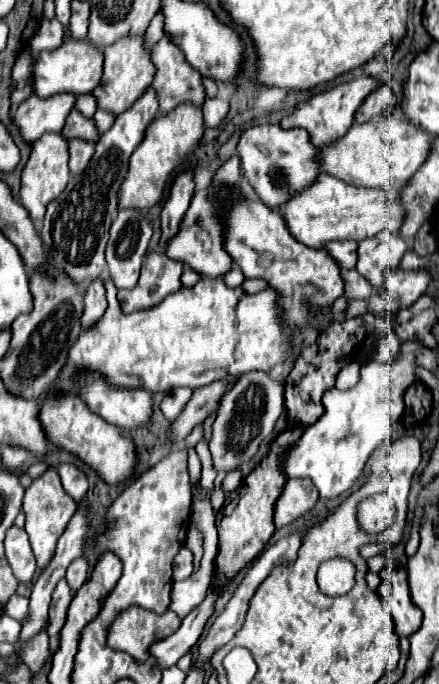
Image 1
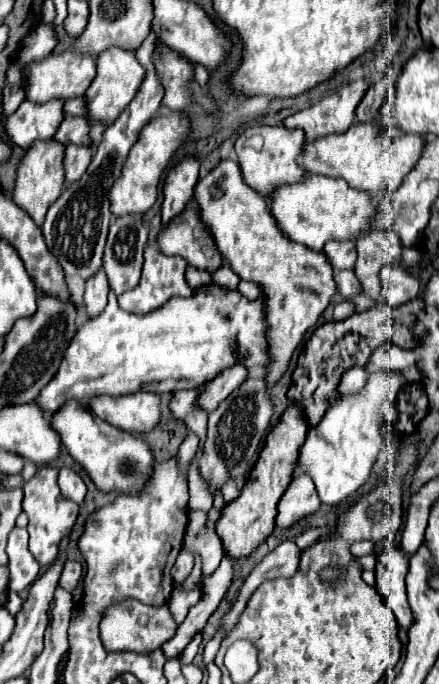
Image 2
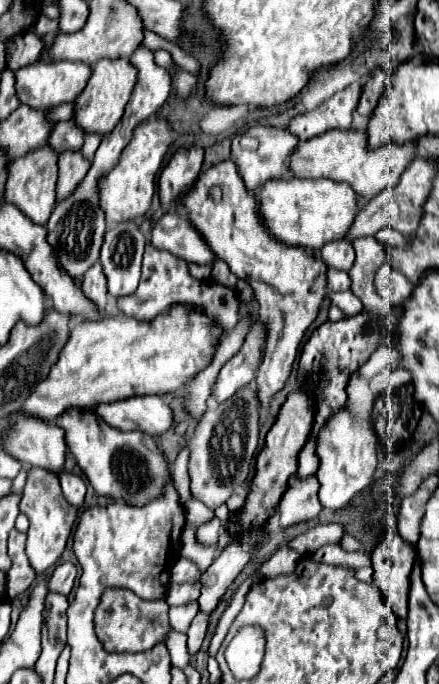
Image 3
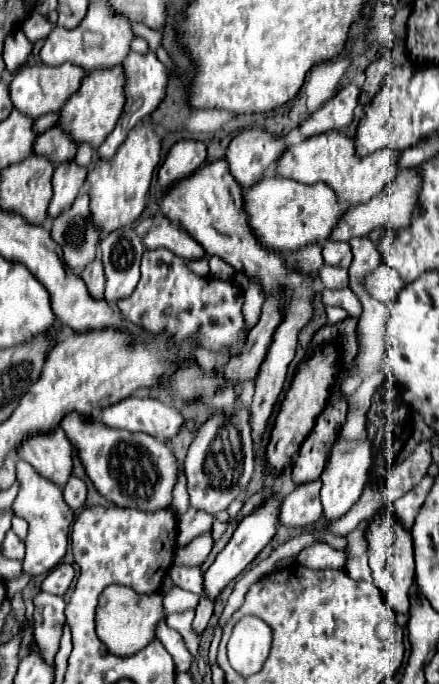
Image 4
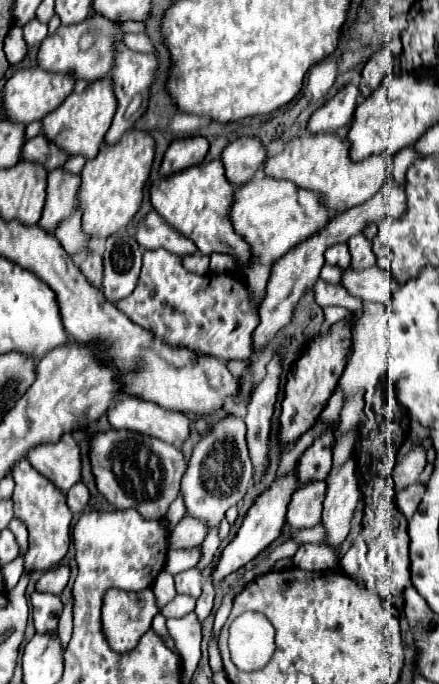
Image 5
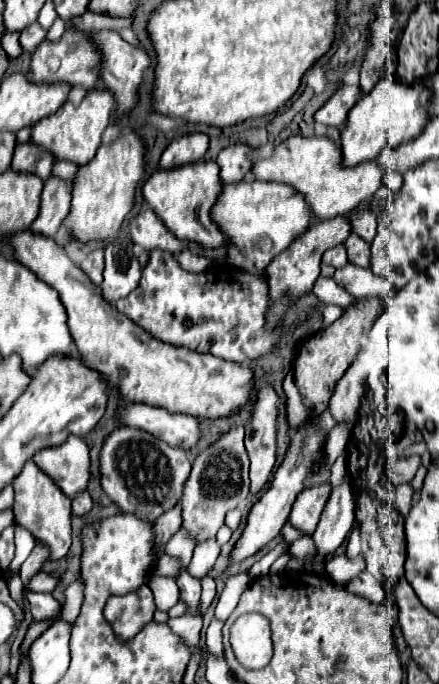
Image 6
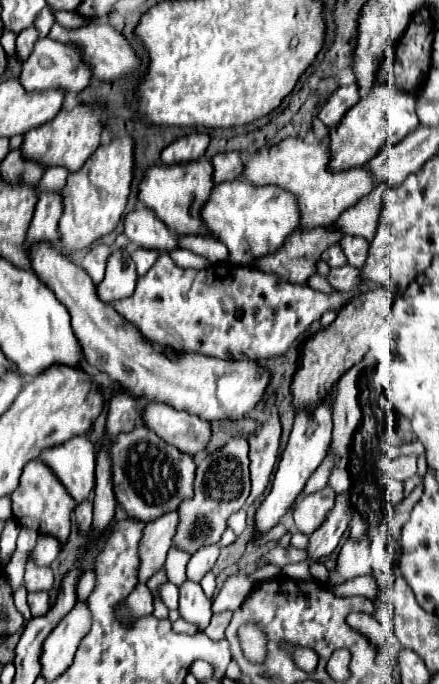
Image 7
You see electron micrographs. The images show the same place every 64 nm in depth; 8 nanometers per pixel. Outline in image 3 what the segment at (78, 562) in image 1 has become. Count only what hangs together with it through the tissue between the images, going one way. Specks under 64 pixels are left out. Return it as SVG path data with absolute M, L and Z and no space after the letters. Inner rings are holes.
M58 564L48 580L48 590L50 592L60 592L60 594L70 594L76 578L76 566L74 564Z

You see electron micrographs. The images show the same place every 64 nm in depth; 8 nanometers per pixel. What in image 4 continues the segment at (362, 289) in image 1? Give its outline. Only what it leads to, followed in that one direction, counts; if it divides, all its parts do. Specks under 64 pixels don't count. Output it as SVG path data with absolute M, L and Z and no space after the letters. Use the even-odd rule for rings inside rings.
M324 264L318 272L324 288L346 288L348 286L348 270Z

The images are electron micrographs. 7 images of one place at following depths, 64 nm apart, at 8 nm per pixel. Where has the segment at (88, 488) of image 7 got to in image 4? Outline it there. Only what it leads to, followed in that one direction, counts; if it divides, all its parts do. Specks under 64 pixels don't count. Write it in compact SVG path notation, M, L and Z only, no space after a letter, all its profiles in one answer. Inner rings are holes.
M56 428L56 432L52 434L32 436L16 454L24 462L32 464L38 474L52 480L60 488L64 488L64 484L72 476L74 446L70 444L62 428Z

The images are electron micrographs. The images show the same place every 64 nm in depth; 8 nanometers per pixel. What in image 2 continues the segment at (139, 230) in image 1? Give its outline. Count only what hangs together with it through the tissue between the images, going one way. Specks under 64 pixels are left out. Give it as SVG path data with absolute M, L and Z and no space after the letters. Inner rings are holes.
M122 216L110 226L104 248L104 272L116 296L136 288L146 238L148 228L142 222L142 216Z

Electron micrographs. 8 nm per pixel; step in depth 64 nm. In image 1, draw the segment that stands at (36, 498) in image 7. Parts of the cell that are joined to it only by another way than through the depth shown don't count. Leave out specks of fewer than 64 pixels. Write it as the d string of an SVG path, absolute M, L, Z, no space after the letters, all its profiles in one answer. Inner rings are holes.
M48 468L42 476L38 476L24 494L24 506L22 506L24 514L26 514L26 532L30 536L30 544L32 544L32 552L36 556L38 568L46 568L54 556L56 550L56 542L62 536L62 532L66 530L70 518L76 514L78 504L64 492L58 472L56 468Z

